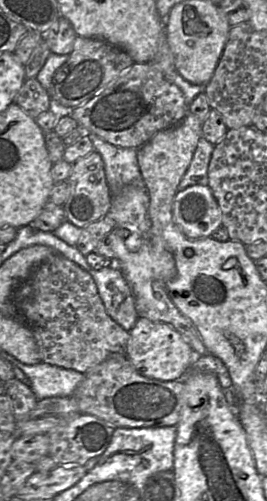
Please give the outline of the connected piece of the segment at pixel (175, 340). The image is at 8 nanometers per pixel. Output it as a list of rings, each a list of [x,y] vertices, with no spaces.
[[[138,316],[129,331],[127,357],[133,367],[144,376],[169,381],[180,379],[188,373],[196,359],[196,353],[182,334],[170,325]]]

